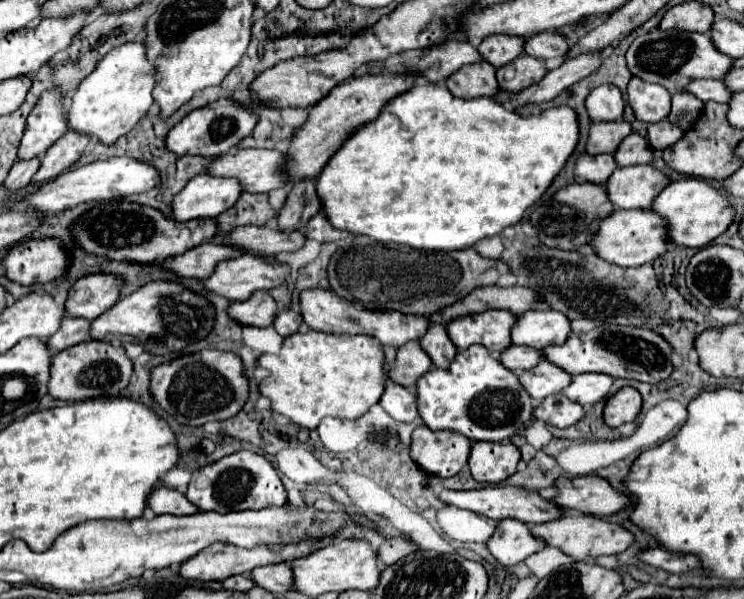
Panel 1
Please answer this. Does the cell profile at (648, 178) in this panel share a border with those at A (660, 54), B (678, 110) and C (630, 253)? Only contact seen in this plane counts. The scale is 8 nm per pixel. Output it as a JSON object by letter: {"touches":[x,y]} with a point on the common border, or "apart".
{"A":"apart","B":"apart","C":{"touches":[632,208]}}

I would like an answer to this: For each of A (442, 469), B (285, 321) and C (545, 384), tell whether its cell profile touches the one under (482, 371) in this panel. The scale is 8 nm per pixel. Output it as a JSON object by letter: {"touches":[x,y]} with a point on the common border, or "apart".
{"A":{"touches":[448,431]},"B":"apart","C":{"touches":[525,389]}}

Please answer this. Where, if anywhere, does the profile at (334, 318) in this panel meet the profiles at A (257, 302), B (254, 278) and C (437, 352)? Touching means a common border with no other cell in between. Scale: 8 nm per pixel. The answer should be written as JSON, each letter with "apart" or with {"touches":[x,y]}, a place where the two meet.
{"A":"apart","B":"apart","C":{"touches":[425,331]}}

